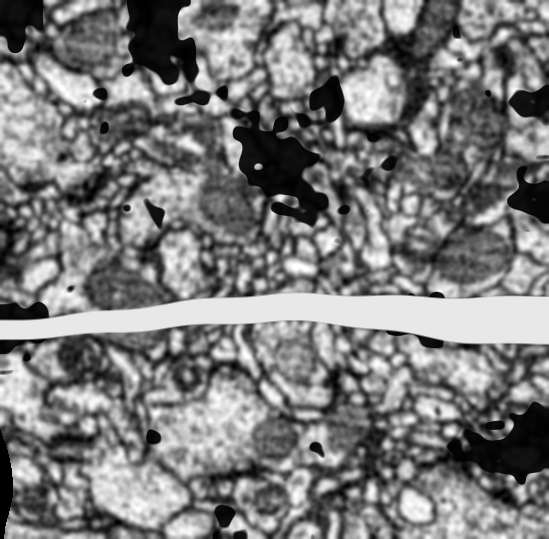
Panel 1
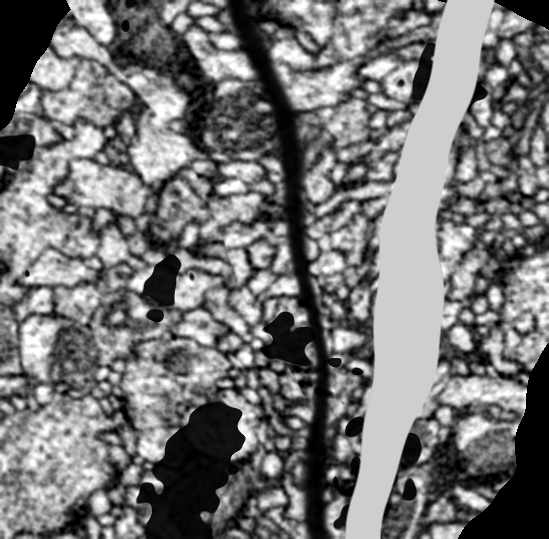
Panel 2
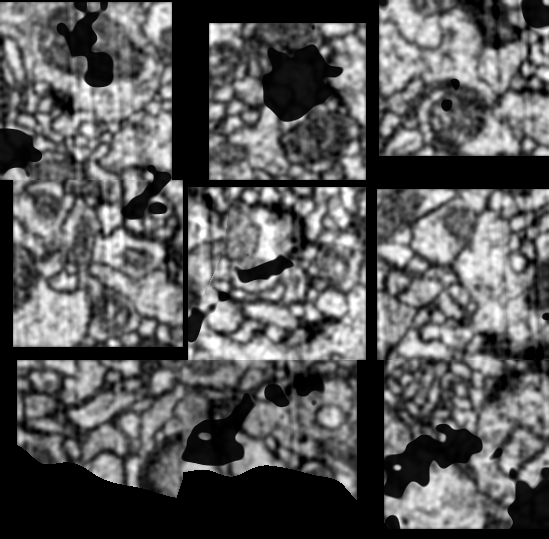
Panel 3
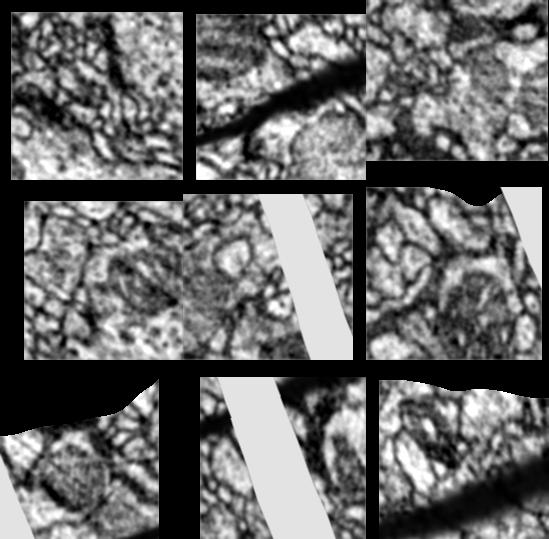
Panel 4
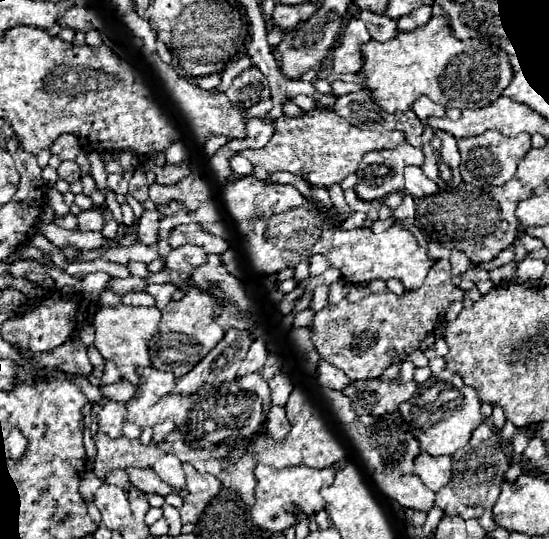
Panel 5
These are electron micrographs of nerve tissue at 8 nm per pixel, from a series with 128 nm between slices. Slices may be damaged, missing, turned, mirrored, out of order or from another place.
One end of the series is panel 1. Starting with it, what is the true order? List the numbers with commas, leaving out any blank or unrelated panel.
1, 2, 5, 3, 4

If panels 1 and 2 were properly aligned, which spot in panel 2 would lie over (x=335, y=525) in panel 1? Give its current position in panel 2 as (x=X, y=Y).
(x=486, y=397)

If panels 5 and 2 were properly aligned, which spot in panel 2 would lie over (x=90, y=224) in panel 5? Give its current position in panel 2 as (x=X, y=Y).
(x=497, y=187)

